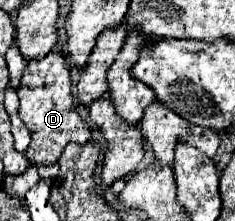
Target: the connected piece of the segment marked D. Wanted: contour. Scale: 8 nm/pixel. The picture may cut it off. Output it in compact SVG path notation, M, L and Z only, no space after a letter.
M52 50L42 60L28 60L18 86L18 96L22 104L22 120L32 134L30 150L26 152L32 164L44 164L44 166L54 164L58 162L68 142L86 144L90 140L92 130L76 112L72 98L70 66L60 50Z

